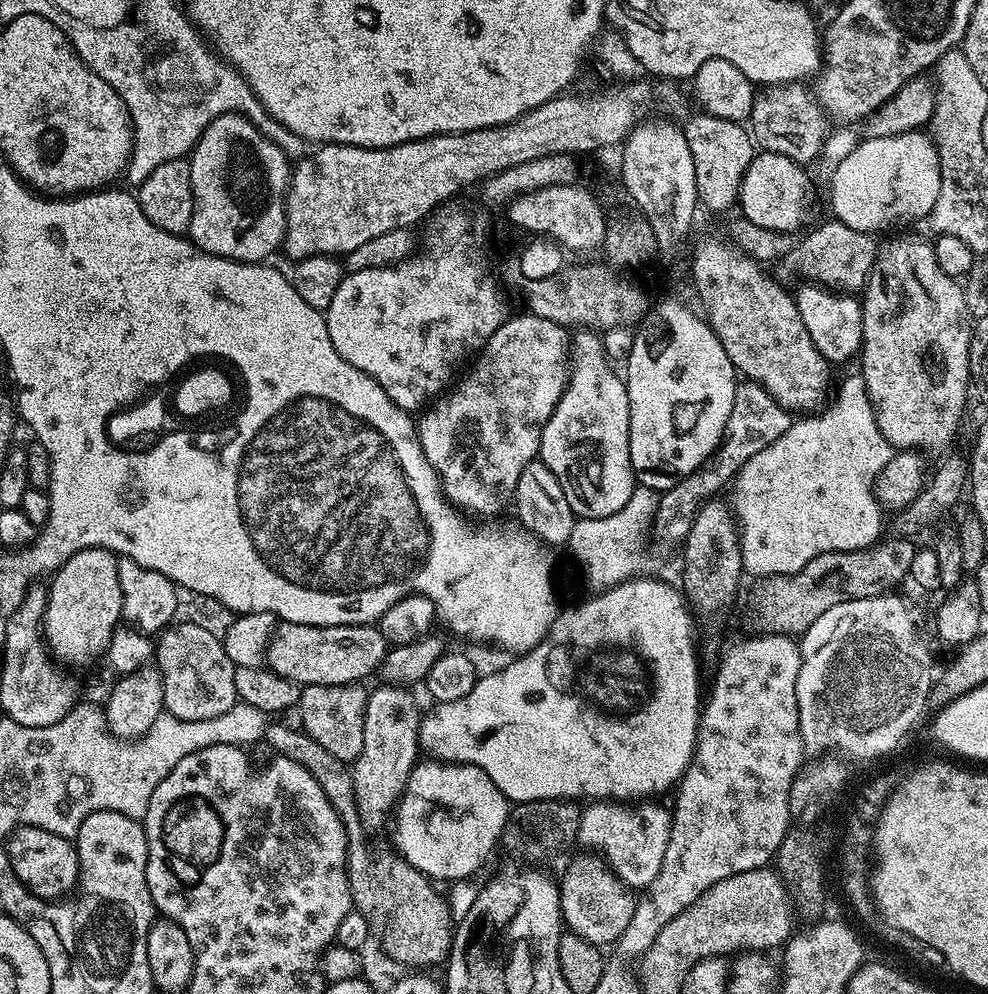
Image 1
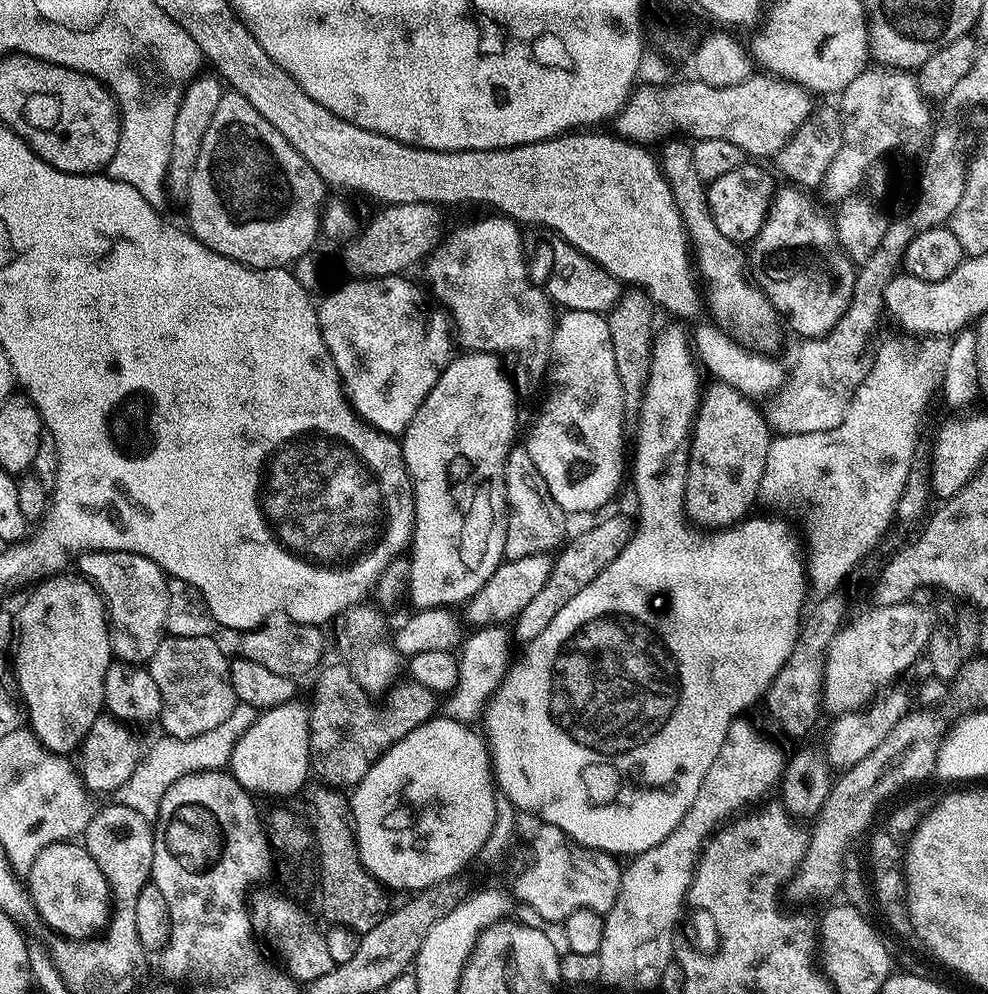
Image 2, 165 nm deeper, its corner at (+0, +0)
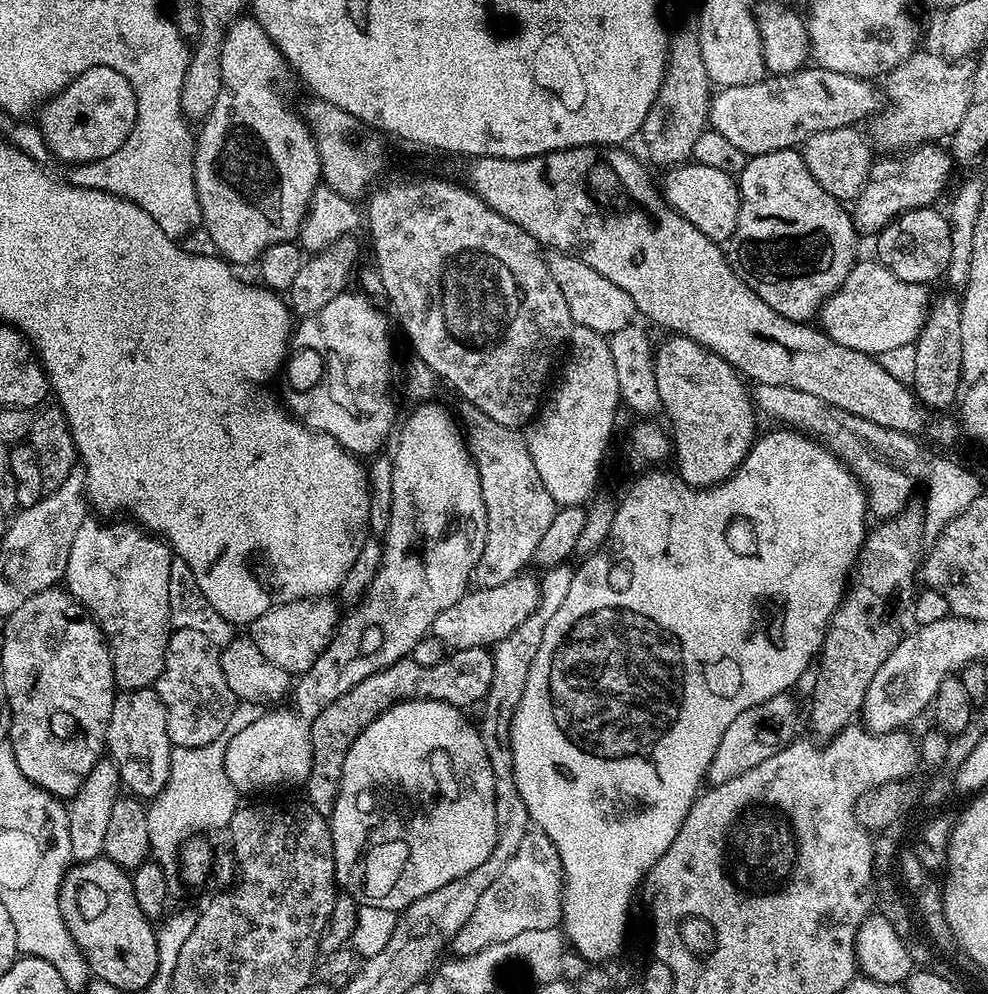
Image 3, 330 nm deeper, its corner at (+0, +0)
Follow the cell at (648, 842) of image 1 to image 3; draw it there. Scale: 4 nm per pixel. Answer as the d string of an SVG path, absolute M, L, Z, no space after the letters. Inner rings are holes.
M529 830L498 878L482 892L474 912L453 937L450 948L459 956L468 956L491 944L505 944L526 930L556 928L561 923L560 901L563 895L564 867L554 842L550 842L542 831Z

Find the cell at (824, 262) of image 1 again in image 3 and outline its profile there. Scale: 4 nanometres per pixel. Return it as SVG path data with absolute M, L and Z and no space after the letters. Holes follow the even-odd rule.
M936 142L921 144L905 151L903 155L892 154L873 163L866 186L861 190L850 208L852 225L861 237L875 237L887 224L903 212L911 212L921 206L932 206L944 192L952 176L954 161L947 147Z

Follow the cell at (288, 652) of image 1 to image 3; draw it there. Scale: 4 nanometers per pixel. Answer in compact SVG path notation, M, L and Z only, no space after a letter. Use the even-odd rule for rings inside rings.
M521 574L510 578L510 582L502 582L502 586L473 587L465 592L462 598L458 598L454 606L446 606L446 610L442 610L438 618L434 618L431 635L438 637L448 650L461 652L471 648L491 649L521 626L522 622L537 615L540 584L528 575Z

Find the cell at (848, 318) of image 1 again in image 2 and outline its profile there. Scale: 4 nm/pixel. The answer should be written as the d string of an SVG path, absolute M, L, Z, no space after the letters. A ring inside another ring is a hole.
M784 186L775 193L772 207L764 228L757 234L750 248L750 264L754 269L755 283L768 296L768 301L781 317L788 316L788 324L800 338L819 338L827 336L832 327L840 321L842 314L850 306L857 269L844 249L836 242L836 229L833 221L819 216L808 205L805 193L796 186Z

